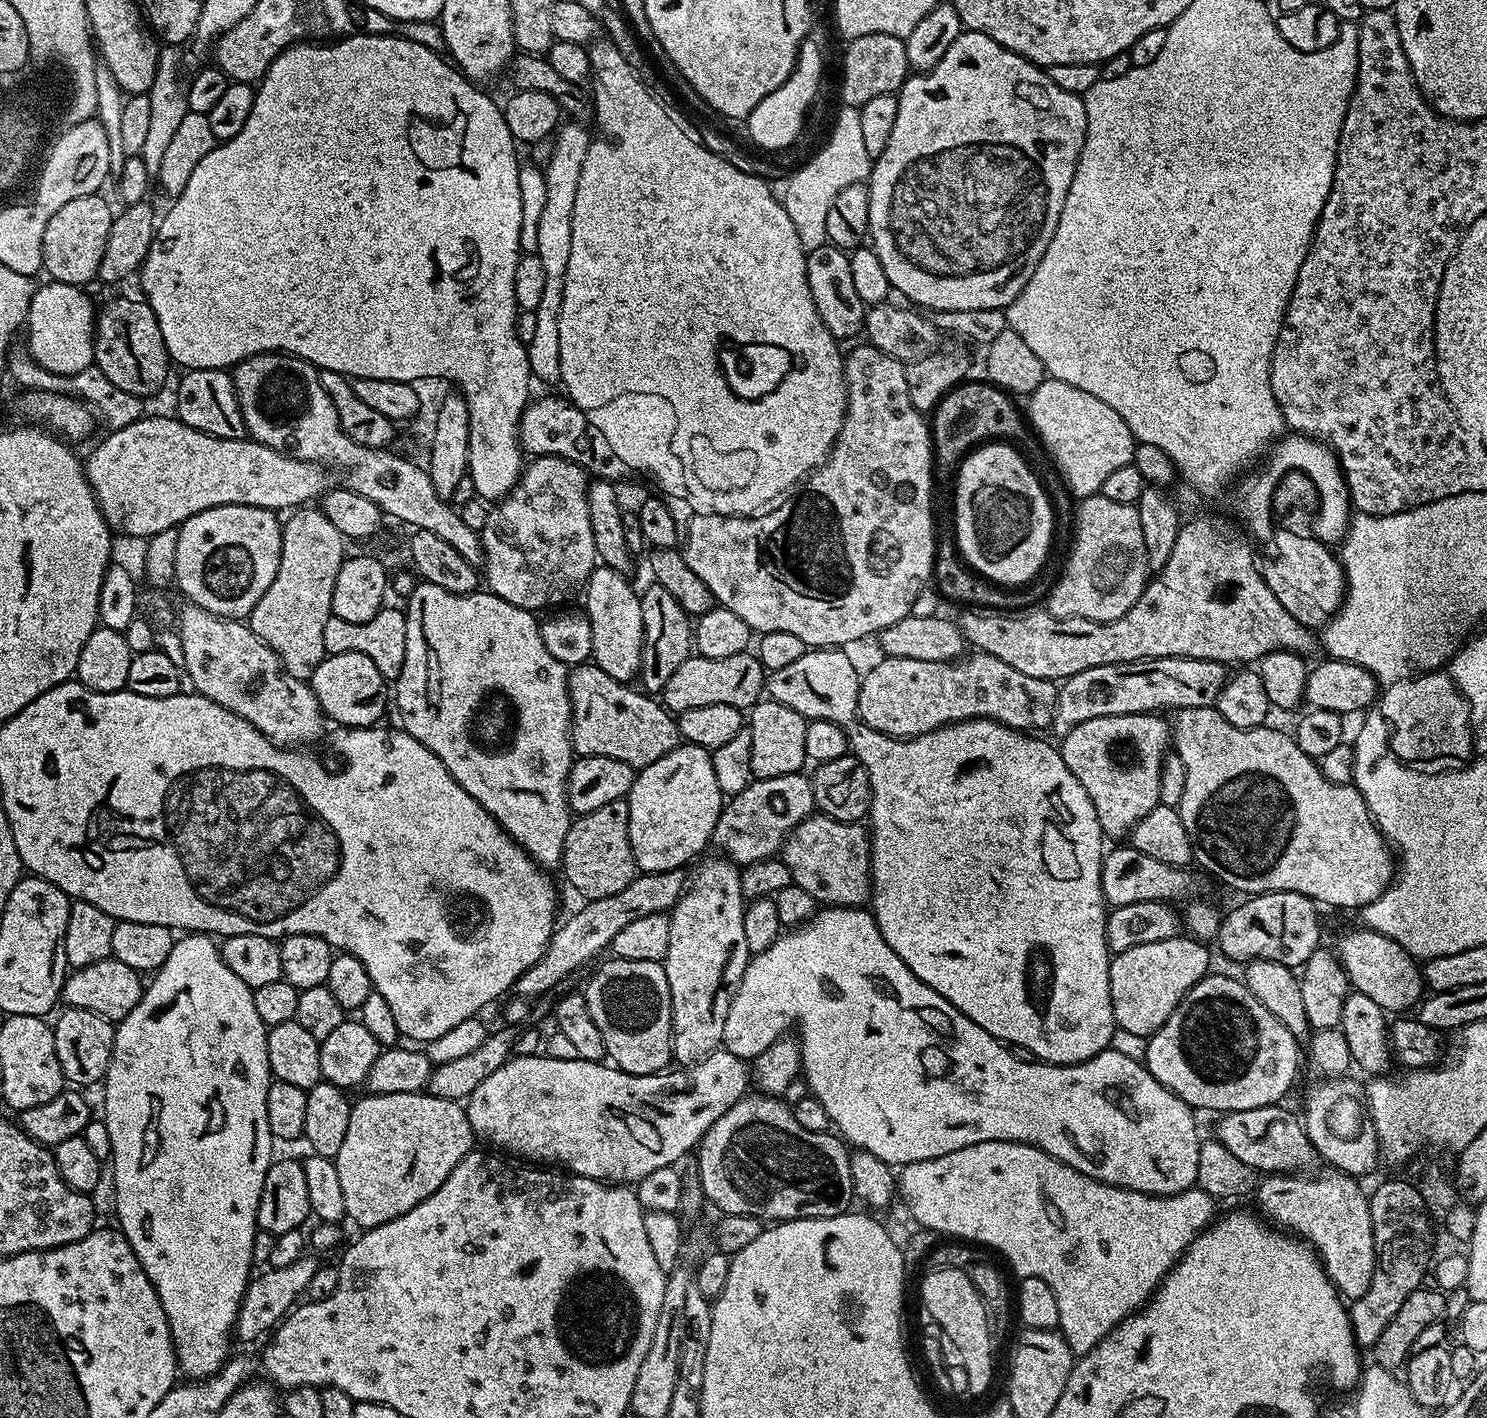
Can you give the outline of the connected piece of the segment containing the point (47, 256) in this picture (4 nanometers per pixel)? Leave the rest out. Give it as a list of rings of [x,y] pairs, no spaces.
[[[95,194],[72,199],[54,214],[46,225],[42,239],[43,271],[53,280],[63,284],[88,286],[100,274],[102,254],[106,254],[106,238],[114,219],[114,211],[103,200],[103,195]]]

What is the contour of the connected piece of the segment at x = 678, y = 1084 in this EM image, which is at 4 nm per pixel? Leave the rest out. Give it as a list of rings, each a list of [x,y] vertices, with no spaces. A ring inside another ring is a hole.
[[[726,1050],[711,1052],[705,1060],[699,1060],[698,1063],[691,1066],[680,1066],[675,1070],[677,1072],[665,1070],[655,1072],[653,1076],[639,1076],[638,1074],[630,1074],[618,1067],[609,1066],[607,1063],[594,1060],[582,1060],[579,1058],[563,1060],[562,1058],[554,1058],[547,1054],[512,1056],[504,1065],[499,1066],[498,1070],[494,1071],[494,1074],[490,1074],[473,1093],[470,1093],[466,1099],[468,1121],[472,1127],[472,1135],[477,1141],[485,1140],[486,1143],[493,1144],[493,1146],[488,1146],[499,1150],[501,1153],[509,1154],[508,1152],[513,1152],[516,1156],[533,1156],[536,1159],[533,1161],[539,1162],[541,1165],[555,1166],[557,1169],[567,1170],[574,1176],[585,1176],[591,1180],[602,1180],[621,1186],[632,1186],[642,1178],[646,1178],[646,1174],[652,1173],[653,1170],[662,1170],[663,1168],[679,1165],[681,1163],[679,1160],[691,1148],[693,1151],[699,1145],[701,1138],[706,1134],[706,1130],[710,1130],[714,1126],[714,1122],[718,1122],[718,1118],[722,1118],[722,1114],[726,1114],[726,1110],[730,1110],[730,1106],[734,1106],[734,1102],[741,1100],[749,1091],[749,1061],[744,1060],[740,1056],[730,1054]]]

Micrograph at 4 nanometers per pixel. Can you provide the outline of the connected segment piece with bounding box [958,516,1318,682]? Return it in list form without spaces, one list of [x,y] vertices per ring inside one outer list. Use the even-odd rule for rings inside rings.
[[[1196,516],[1192,521],[1181,523],[1178,542],[1166,558],[1166,566],[1149,579],[1144,592],[1130,606],[1122,618],[1109,624],[1099,624],[1086,618],[1058,618],[1050,614],[1047,607],[1033,606],[1005,610],[1002,608],[969,607],[958,616],[960,631],[965,641],[973,644],[976,652],[985,652],[994,658],[1002,658],[1006,666],[1014,666],[1030,678],[1042,678],[1053,682],[1063,682],[1094,666],[1108,663],[1132,663],[1177,656],[1186,659],[1208,659],[1227,666],[1248,666],[1259,662],[1271,652],[1298,652],[1309,654],[1318,648],[1318,640],[1313,629],[1302,626],[1294,614],[1289,614],[1286,606],[1274,598],[1274,590],[1266,586],[1264,572],[1256,569],[1252,548],[1224,520],[1212,516]]]

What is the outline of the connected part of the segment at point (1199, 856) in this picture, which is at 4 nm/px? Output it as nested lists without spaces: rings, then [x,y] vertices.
[[[1215,707],[1179,709],[1173,716],[1176,717],[1171,717],[1170,720],[1170,738],[1174,743],[1175,755],[1180,756],[1182,766],[1186,766],[1186,790],[1182,790],[1182,802],[1178,811],[1182,818],[1182,826],[1186,826],[1186,834],[1190,834],[1192,855],[1197,865],[1200,863],[1206,871],[1213,872],[1222,883],[1244,892],[1240,894],[1297,892],[1316,901],[1317,905],[1329,904],[1332,908],[1362,909],[1389,888],[1394,879],[1394,856],[1388,841],[1373,822],[1362,794],[1353,783],[1335,784],[1326,779],[1320,772],[1319,763],[1313,757],[1302,754],[1295,735],[1288,733],[1287,736],[1276,728],[1268,728],[1269,726],[1258,728],[1230,726],[1230,722],[1226,722],[1226,718],[1222,718],[1222,714],[1216,711]]]

